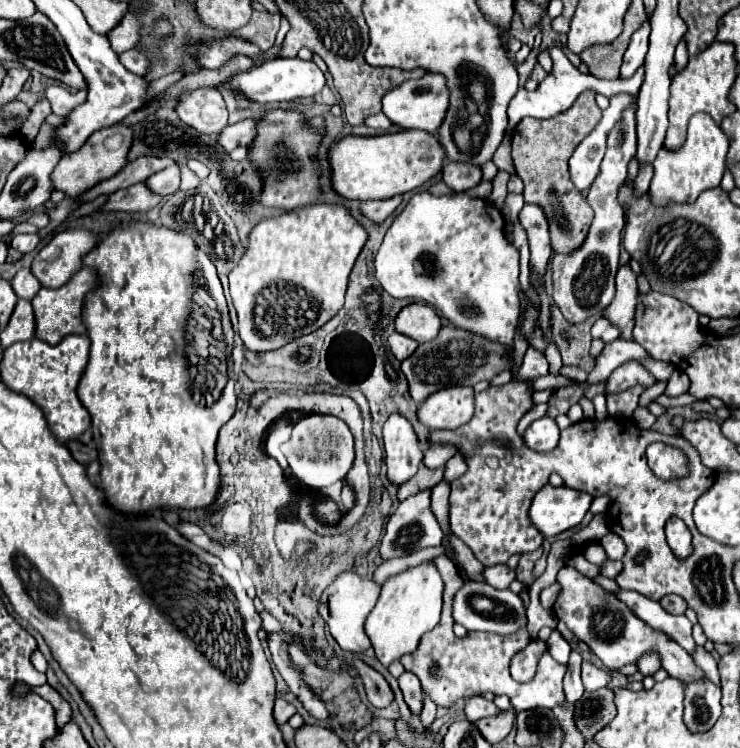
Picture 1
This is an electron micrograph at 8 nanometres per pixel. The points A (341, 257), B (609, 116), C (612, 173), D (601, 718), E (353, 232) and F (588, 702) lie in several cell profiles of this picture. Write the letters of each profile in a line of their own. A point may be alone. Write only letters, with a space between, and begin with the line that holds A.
A E
B
C
D F

